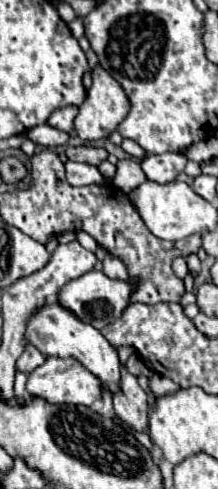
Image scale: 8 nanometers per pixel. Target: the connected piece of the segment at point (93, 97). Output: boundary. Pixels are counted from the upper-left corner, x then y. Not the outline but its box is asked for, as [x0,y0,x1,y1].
[78,67,130,141]

